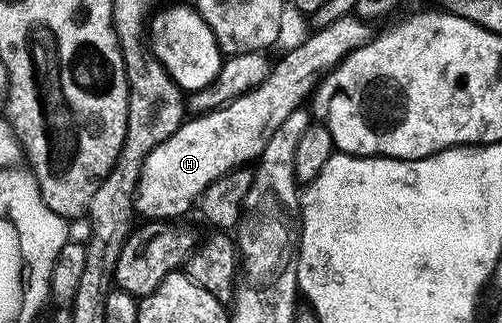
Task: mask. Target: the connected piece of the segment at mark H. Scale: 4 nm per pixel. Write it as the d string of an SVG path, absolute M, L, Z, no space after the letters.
M355 16L339 18L334 20L334 24L313 29L313 34L305 42L300 42L293 50L286 51L284 58L275 59L271 72L266 76L266 80L262 80L262 84L258 84L258 88L238 96L230 104L214 112L189 117L178 128L178 132L174 132L174 136L162 140L162 144L158 144L158 148L154 148L150 156L146 156L136 189L137 215L145 214L143 217L148 220L180 220L191 206L193 209L200 194L206 192L206 188L214 184L214 180L226 176L231 170L239 170L255 163L262 148L266 148L270 136L278 132L278 124L282 124L282 120L286 120L290 112L305 105L306 99L320 85L320 79L350 52L365 46L370 40L368 30L369 23Z

